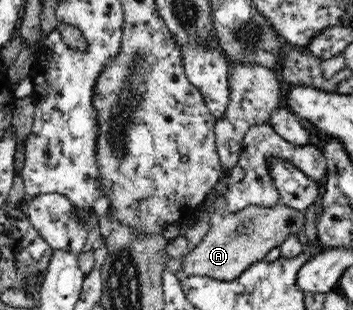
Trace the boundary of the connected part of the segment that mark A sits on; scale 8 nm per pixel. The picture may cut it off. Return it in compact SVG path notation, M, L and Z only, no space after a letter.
M281 202L269 207L249 205L243 208L243 210L234 213L227 211L227 215L221 218L219 224L210 226L210 229L199 241L198 246L195 246L191 252L184 254L180 272L184 276L203 275L222 279L225 282L235 280L249 266L264 260L265 256L275 249L275 246L281 246L287 237L297 236L299 230L304 230L303 226L305 226L304 212L293 210L290 206L285 206Z

